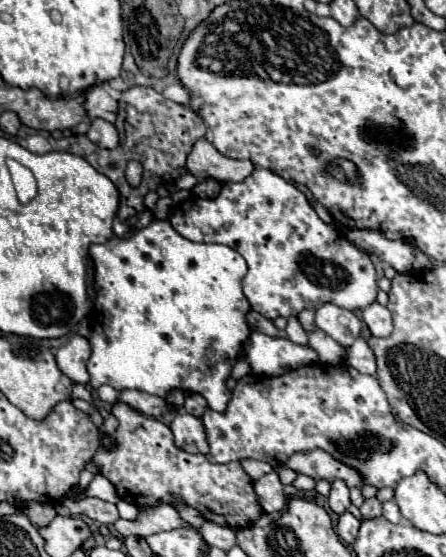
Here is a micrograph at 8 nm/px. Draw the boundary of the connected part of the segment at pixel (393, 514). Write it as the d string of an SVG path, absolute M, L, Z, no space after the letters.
M394 500L384 502L384 518L390 520L390 522L394 522L394 524L402 524L402 516L400 516L398 506L394 506Z

